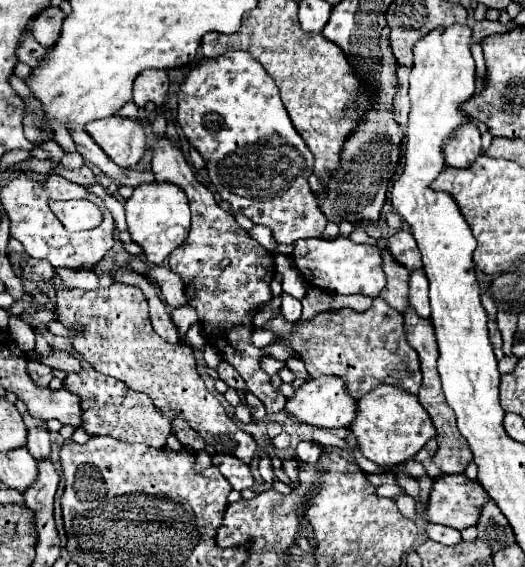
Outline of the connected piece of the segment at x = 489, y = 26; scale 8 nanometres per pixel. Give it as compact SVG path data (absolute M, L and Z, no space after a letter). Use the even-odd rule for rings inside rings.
M488 19L476 21L476 25L472 27L472 37L470 37L470 41L472 41L472 43L482 41L484 37L488 37L488 35L492 35L492 33L500 33L500 31L506 31L506 27L502 27L498 21L488 21Z

